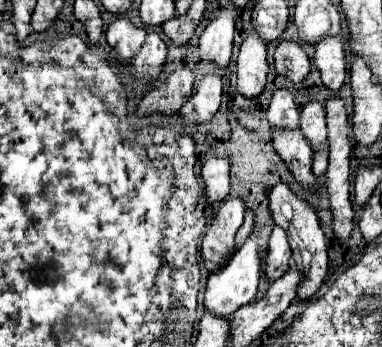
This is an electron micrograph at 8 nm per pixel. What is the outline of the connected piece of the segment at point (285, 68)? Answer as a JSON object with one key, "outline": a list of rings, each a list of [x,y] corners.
{"outline":[[[282,40],[274,52],[276,72],[288,76],[294,84],[300,84],[310,72],[310,58],[300,42]]]}

